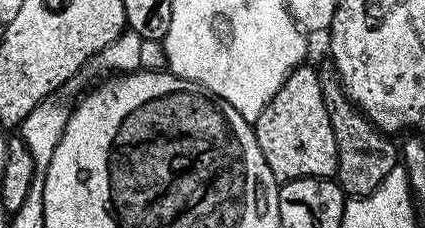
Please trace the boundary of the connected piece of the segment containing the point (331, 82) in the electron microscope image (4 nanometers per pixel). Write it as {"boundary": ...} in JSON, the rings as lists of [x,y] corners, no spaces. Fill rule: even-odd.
{"boundary":[[[331,74],[320,77],[322,98],[329,113],[330,125],[333,126],[334,140],[337,142],[338,170],[336,183],[348,197],[368,196],[385,182],[389,170],[397,167],[397,146],[390,137],[372,127],[362,112],[345,95],[343,85]]]}

